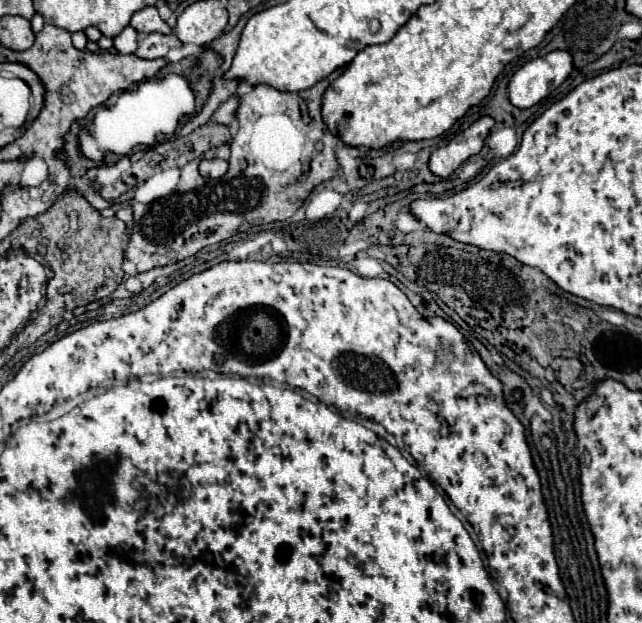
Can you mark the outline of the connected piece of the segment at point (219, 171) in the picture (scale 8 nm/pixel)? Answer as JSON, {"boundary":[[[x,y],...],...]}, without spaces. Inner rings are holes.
{"boundary":[[[214,158],[214,160],[202,160],[200,166],[198,166],[200,174],[204,178],[220,178],[226,174],[228,170],[228,162],[226,160],[220,160],[220,158]]]}

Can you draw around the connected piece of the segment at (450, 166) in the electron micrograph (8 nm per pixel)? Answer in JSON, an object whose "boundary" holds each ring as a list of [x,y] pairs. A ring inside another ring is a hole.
{"boundary":[[[482,116],[480,120],[476,120],[470,128],[460,132],[446,146],[432,152],[430,170],[440,178],[448,178],[464,160],[476,156],[482,150],[484,140],[490,134],[492,126],[494,120],[490,116]]]}

